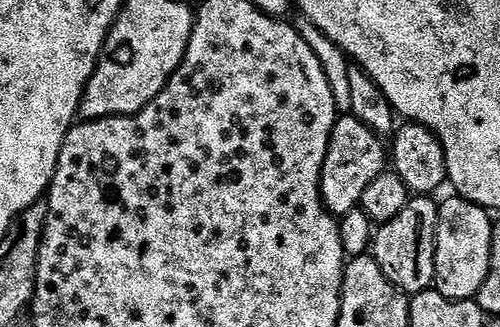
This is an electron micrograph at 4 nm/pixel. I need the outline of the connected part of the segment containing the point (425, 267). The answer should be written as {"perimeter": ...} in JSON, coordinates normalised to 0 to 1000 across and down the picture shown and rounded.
{"perimeter":[[[826,602],[786,676],[764,685],[750,709],[740,777],[748,780],[754,810],[762,810],[762,835],[770,835],[784,872],[816,908],[864,887],[876,673],[878,621],[868,606]]]}

